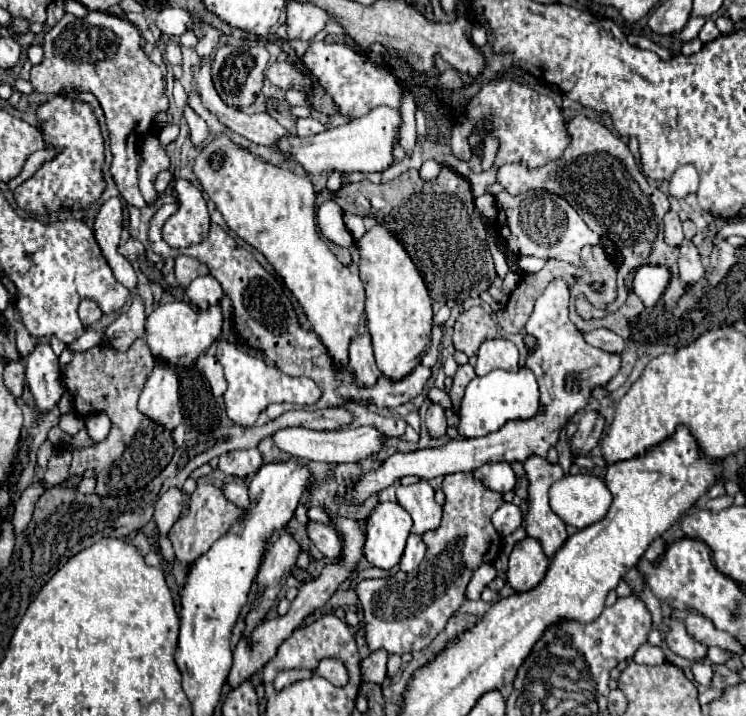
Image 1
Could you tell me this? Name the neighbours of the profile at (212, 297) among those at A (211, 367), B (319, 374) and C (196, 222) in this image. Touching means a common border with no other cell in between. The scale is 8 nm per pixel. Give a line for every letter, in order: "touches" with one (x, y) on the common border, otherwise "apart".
A: apart
B: touches (218, 281)
C: apart

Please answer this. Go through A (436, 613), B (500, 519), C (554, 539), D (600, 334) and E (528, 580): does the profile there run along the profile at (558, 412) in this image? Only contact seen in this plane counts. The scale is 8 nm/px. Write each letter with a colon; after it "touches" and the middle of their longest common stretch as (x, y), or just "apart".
A: touches (457, 471)
B: apart
C: touches (532, 454)
D: touches (596, 346)
E: apart

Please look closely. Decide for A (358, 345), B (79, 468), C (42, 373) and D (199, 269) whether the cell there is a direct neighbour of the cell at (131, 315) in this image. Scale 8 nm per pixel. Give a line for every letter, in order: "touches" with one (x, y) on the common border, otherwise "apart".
A: apart
B: touches (121, 350)
C: apart
D: apart

